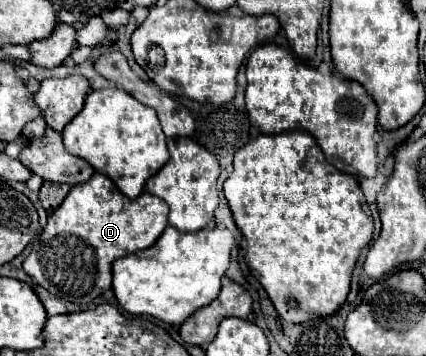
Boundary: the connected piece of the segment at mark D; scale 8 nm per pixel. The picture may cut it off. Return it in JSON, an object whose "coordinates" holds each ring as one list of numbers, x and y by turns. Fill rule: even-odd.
{"coordinates":[[95,173,89,181,71,187,61,207,57,207,51,213,45,229,39,235,41,245,31,245,31,253,23,261,23,271,31,279,37,279,37,283,43,289,61,297,63,301,85,305,111,289,109,275,111,275,111,263,115,259,151,247,165,231,165,227,167,227,167,203,163,199,151,193,141,193,137,199,129,199,113,185,113,181,109,181,109,177]]}

